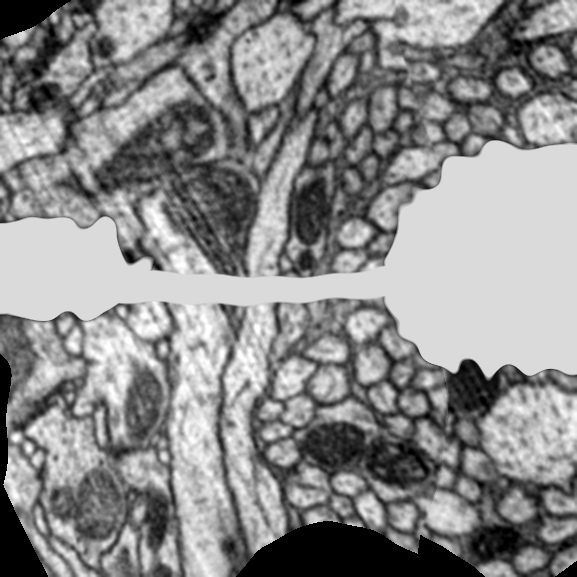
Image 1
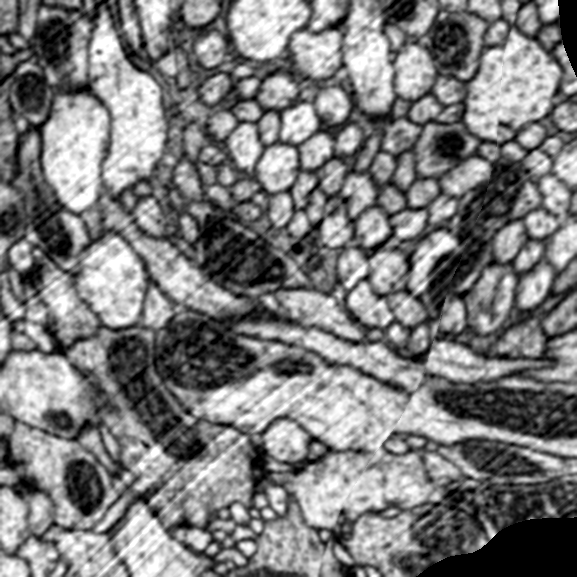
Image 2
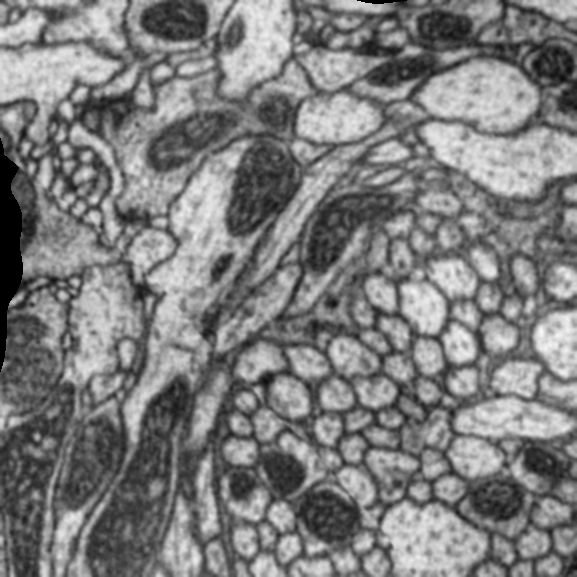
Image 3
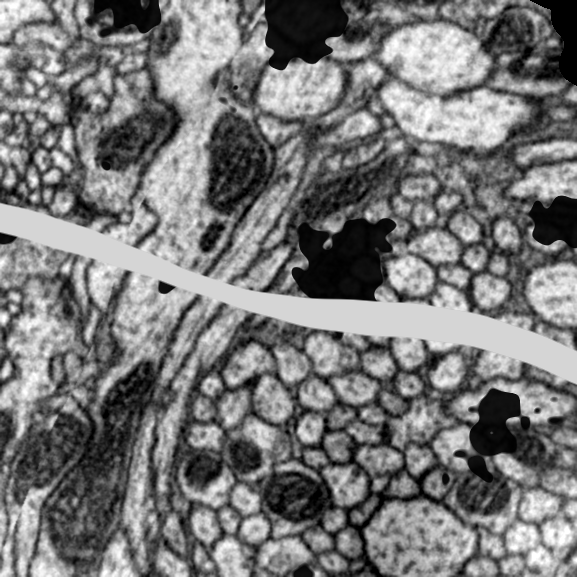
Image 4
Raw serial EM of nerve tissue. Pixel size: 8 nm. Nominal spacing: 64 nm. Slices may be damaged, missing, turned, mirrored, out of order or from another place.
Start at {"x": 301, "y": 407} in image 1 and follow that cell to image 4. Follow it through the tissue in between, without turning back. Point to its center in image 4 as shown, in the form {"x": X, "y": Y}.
{"x": 232, "y": 406}

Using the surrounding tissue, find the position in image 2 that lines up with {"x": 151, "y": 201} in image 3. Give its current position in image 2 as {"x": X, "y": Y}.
{"x": 240, "y": 450}

